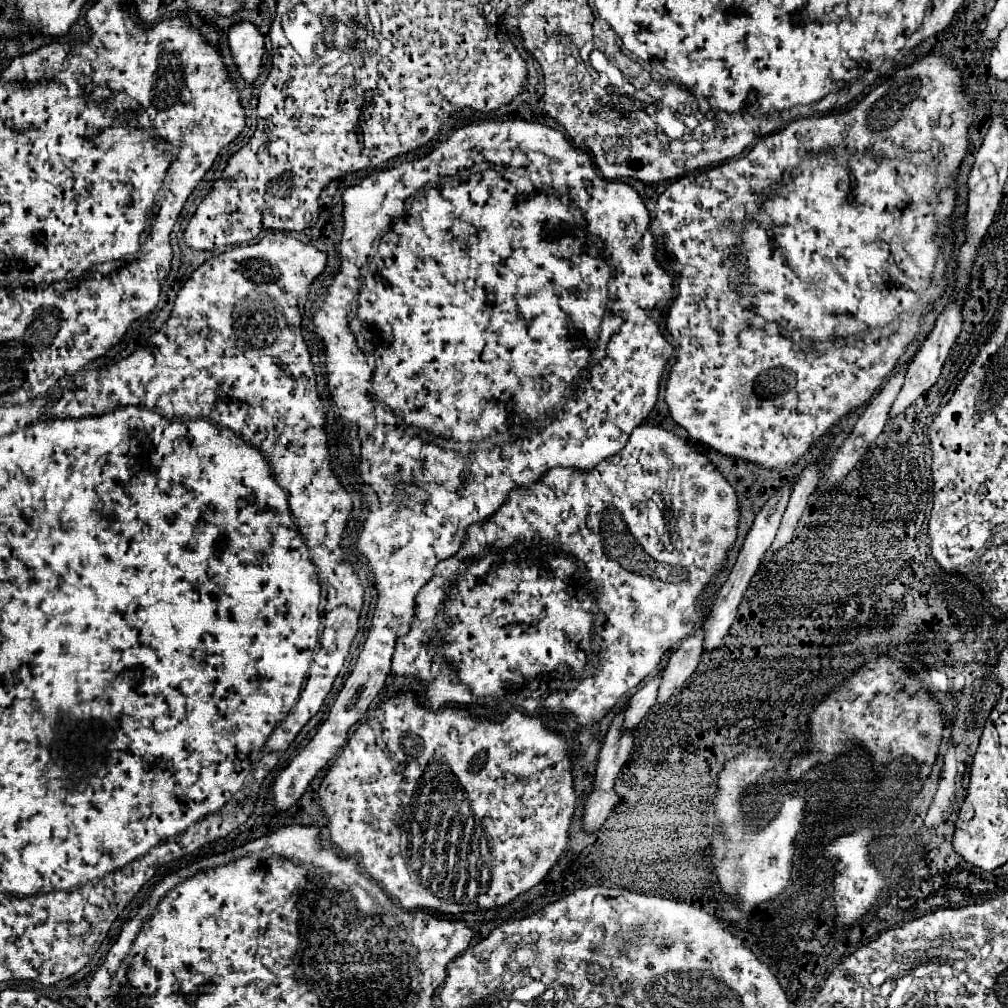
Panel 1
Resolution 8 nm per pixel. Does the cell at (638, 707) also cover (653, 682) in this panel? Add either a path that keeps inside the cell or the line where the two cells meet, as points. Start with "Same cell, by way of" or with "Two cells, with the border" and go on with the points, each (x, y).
Same cell, by way of (646, 695)

